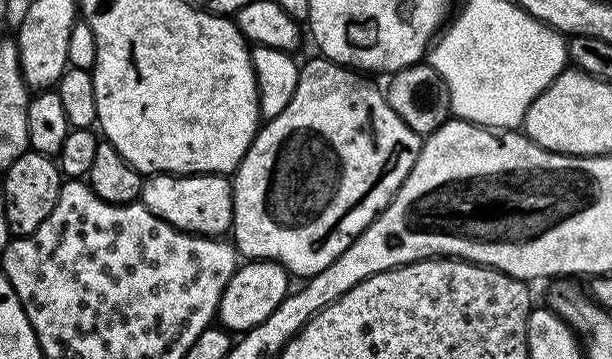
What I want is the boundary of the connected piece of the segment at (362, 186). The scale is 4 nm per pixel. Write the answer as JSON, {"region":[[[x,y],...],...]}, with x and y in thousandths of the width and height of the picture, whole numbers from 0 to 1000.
{"region":[[[516,162],[505,167],[500,178],[490,181],[492,203],[489,228],[482,240],[482,262],[475,284],[469,284],[469,306],[456,318],[449,331],[438,337],[422,365],[413,401],[404,418],[404,429],[394,446],[384,487],[379,493],[381,518],[381,632],[377,638],[377,669],[389,705],[407,724],[448,724],[449,733],[462,738],[480,772],[503,774],[534,752],[541,730],[547,730],[600,641],[600,630],[618,602],[637,563],[642,560],[642,543],[652,529],[652,518],[665,496],[672,462],[678,462],[678,440],[685,440],[690,382],[681,376],[645,306],[629,279],[629,259],[621,242],[614,245],[603,220],[588,198],[578,195],[565,181],[551,178],[544,167]]]}

